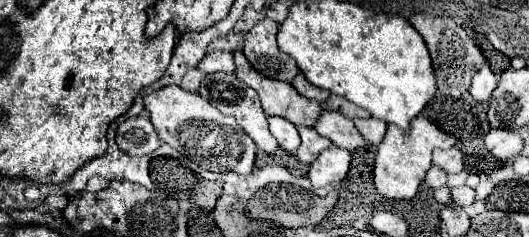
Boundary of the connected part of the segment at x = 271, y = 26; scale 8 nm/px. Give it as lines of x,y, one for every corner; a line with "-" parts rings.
261,19
245,35
243,53
261,75
279,81
291,81
299,73
299,67
289,55
281,53
277,45
277,29
279,25
273,19

